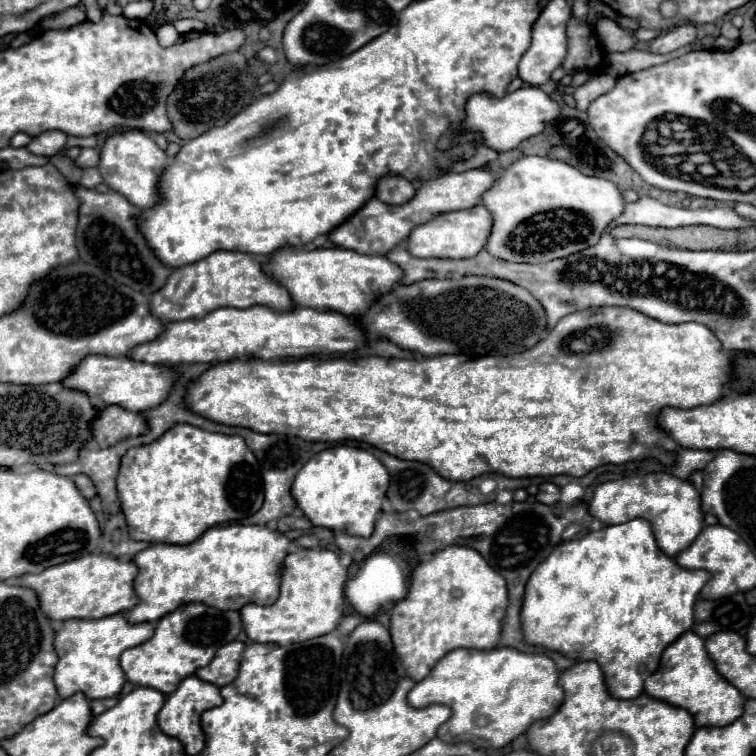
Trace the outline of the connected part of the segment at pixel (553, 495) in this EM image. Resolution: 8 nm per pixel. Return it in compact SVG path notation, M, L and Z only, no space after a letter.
M543 482L539 486L537 500L543 502L543 504L555 504L555 502L559 502L559 486L555 486L551 482Z

